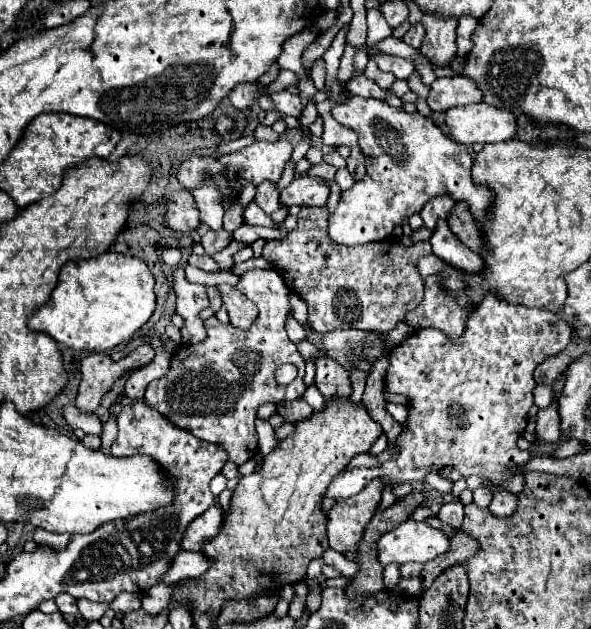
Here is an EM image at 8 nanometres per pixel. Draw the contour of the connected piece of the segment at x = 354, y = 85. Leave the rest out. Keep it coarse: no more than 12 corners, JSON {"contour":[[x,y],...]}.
{"contour":[[353,72],[345,88],[357,96],[385,100],[385,90],[365,76]]}

